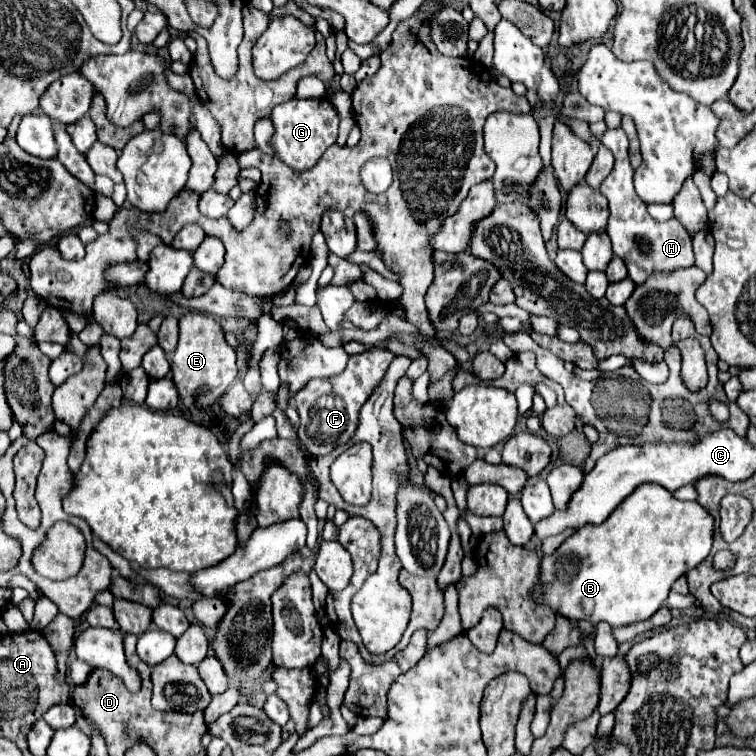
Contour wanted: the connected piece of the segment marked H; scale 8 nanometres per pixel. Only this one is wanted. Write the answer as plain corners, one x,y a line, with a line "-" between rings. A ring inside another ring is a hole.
622,127
606,129
606,133
602,137
598,137
598,141
604,147
608,147
616,157
612,173
600,185
600,193
608,199
608,209
610,209
606,233
612,241
614,255
620,257
626,263
628,277
636,285
642,285
652,273
664,273
664,271
672,273
676,269
692,267
694,265
692,237
686,231
686,227
676,219
670,219
670,221
664,221
664,223
654,221
646,211
646,203
634,191
634,183
632,183
634,181
634,169
630,165
628,137
626,137
624,129
-
646,245
650,245
650,249
640,249
640,247
646,247

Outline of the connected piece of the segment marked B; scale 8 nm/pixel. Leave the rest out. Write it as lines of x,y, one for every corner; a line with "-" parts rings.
642,483
642,487
636,487
636,491
632,491
632,495
628,495
604,523
588,523
580,527
556,549
554,555
542,557
542,585
534,591
534,599
538,603
548,603
554,611
572,621
588,619
594,625
608,621
612,627
646,621
662,607
662,603
666,603
674,581
708,557
712,537
714,517
700,503
680,501
656,483

